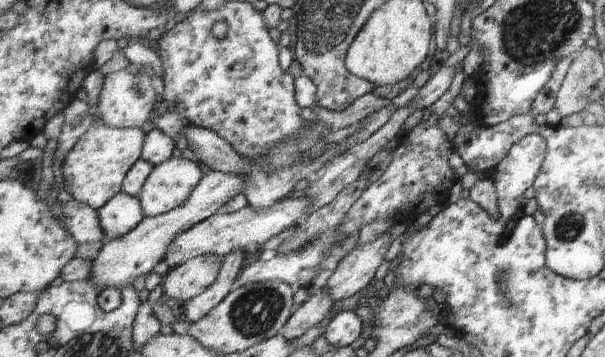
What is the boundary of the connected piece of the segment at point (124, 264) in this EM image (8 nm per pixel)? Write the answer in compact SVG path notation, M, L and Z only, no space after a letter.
M206 170L200 185L193 190L191 197L183 205L160 216L145 216L131 233L116 240L107 240L100 254L93 260L92 277L89 280L96 282L100 291L107 287L118 288L121 291L123 286L133 283L141 275L151 273L157 263L165 261L168 247L178 235L184 234L193 226L198 226L207 218L219 213L221 207L229 200L245 193L243 174Z

